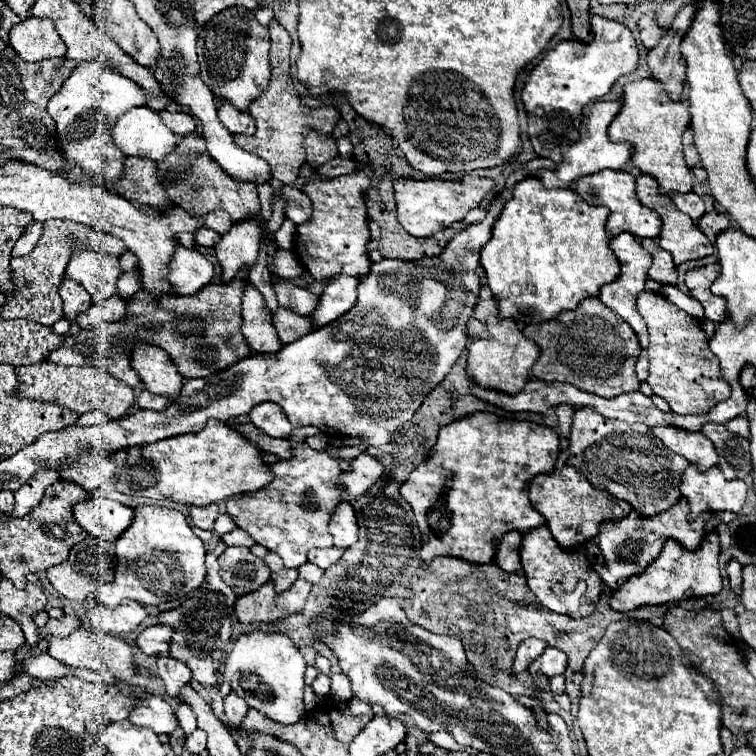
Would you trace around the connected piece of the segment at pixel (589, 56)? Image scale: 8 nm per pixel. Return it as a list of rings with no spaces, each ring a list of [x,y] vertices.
[[[590,16],[594,40],[590,44],[578,40],[564,40],[546,52],[544,58],[532,68],[524,90],[522,102],[528,112],[528,138],[538,156],[550,158],[556,164],[562,160],[560,144],[564,138],[580,138],[584,108],[610,92],[612,84],[622,76],[636,70],[638,46],[632,32],[614,20]]]

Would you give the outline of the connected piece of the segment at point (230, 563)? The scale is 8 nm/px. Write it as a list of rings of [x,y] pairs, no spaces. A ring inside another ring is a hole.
[[[230,546],[218,556],[220,578],[234,590],[236,596],[250,594],[270,580],[268,566],[248,548]]]

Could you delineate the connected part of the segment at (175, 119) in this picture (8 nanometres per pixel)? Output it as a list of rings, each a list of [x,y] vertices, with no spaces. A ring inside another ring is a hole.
[[[164,110],[164,112],[160,112],[160,116],[162,116],[162,122],[178,136],[186,136],[186,134],[196,132],[196,120],[192,120],[192,116],[188,116],[186,112]]]

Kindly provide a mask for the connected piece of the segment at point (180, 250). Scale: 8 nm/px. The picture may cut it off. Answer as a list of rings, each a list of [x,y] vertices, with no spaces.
[[[176,242],[176,254],[174,260],[170,262],[168,276],[176,294],[186,296],[198,292],[202,286],[212,282],[212,276],[214,266],[198,250],[188,250]]]

